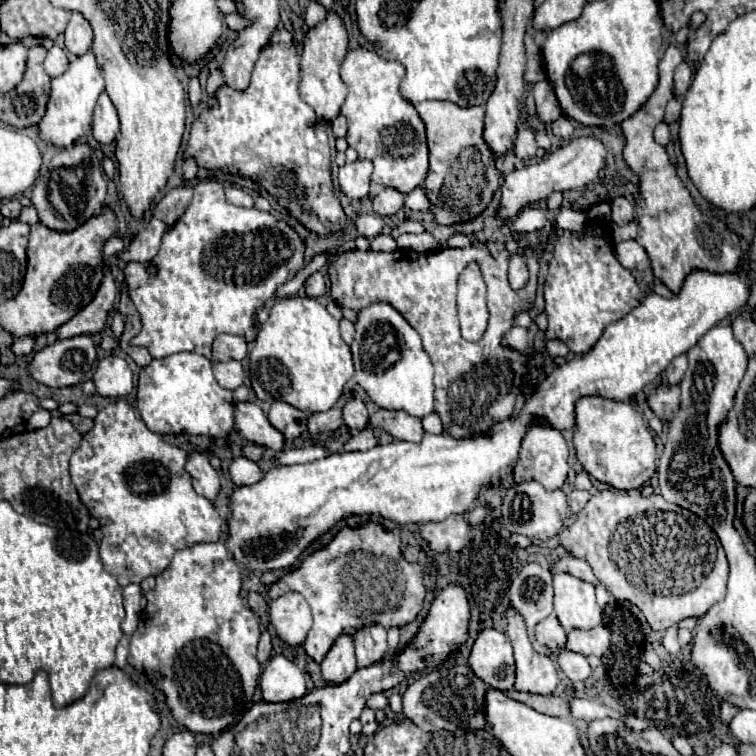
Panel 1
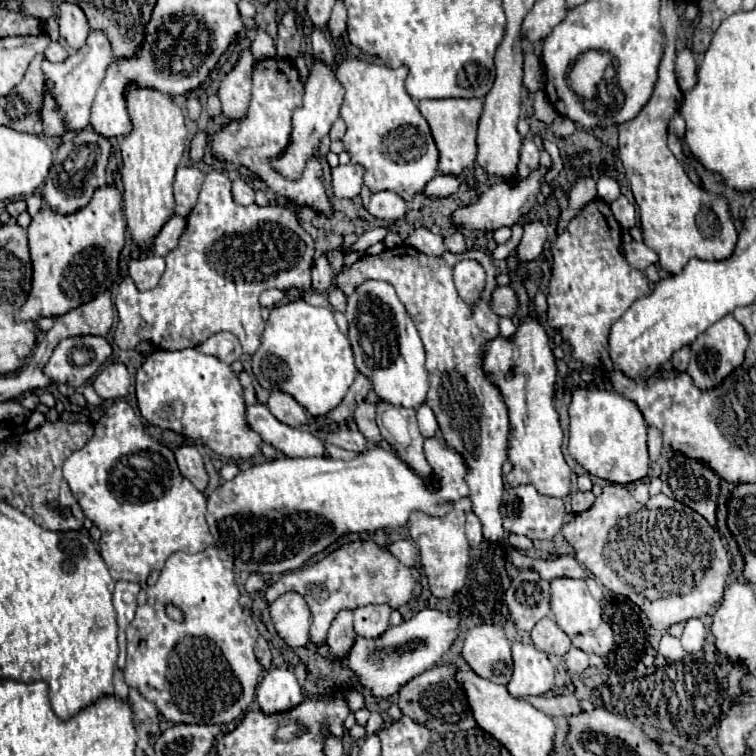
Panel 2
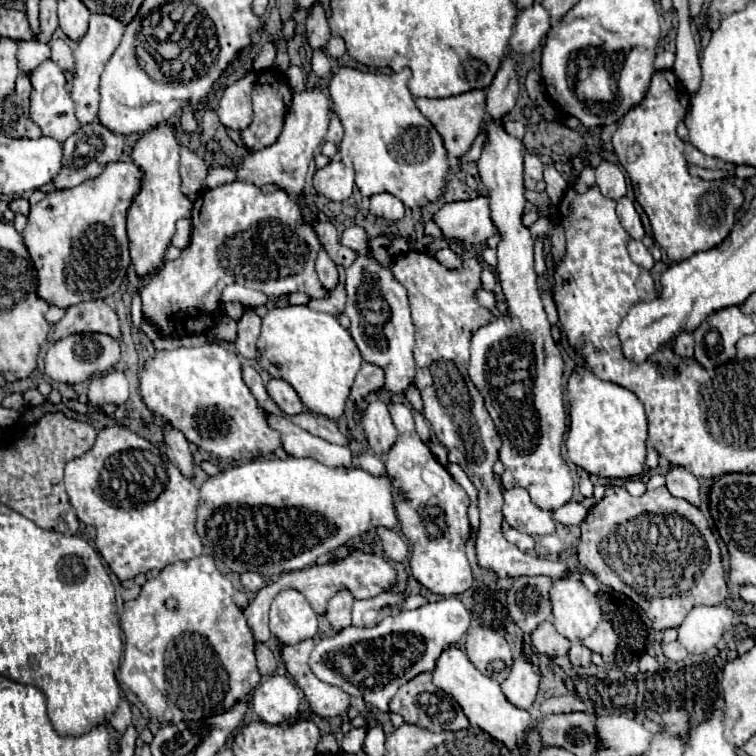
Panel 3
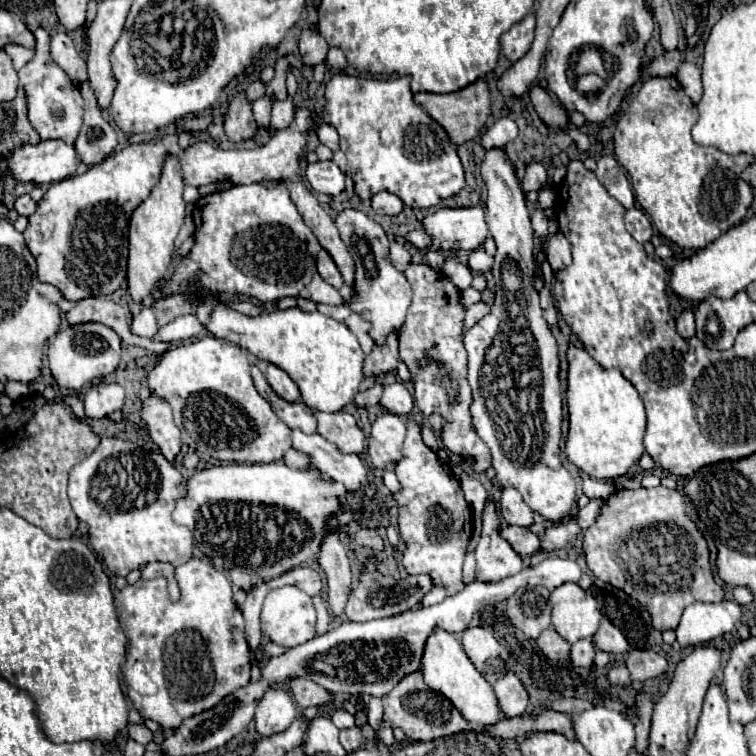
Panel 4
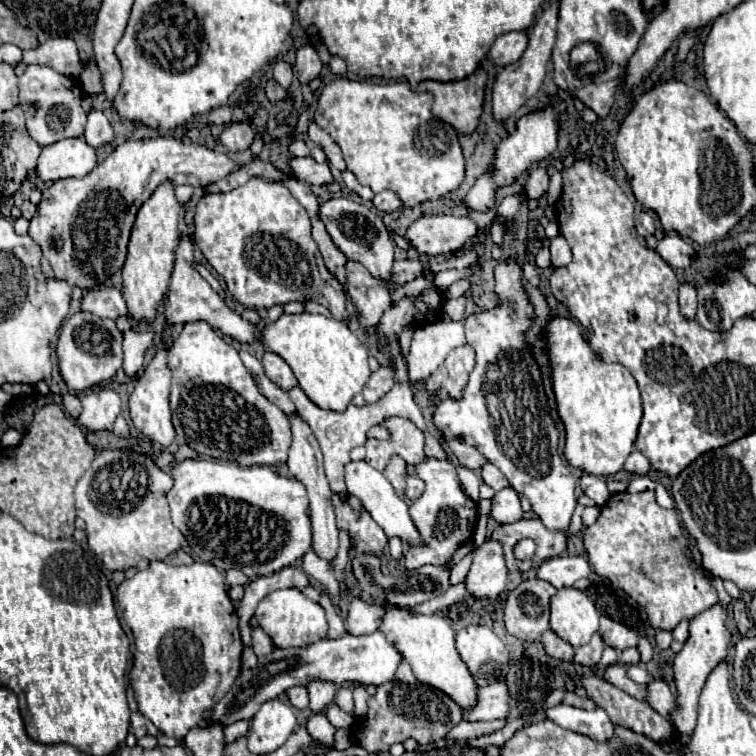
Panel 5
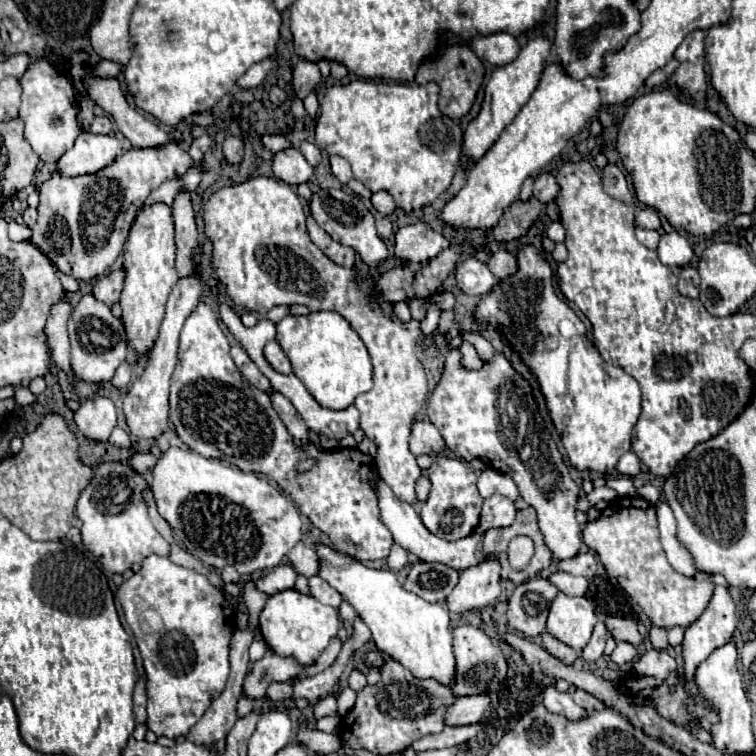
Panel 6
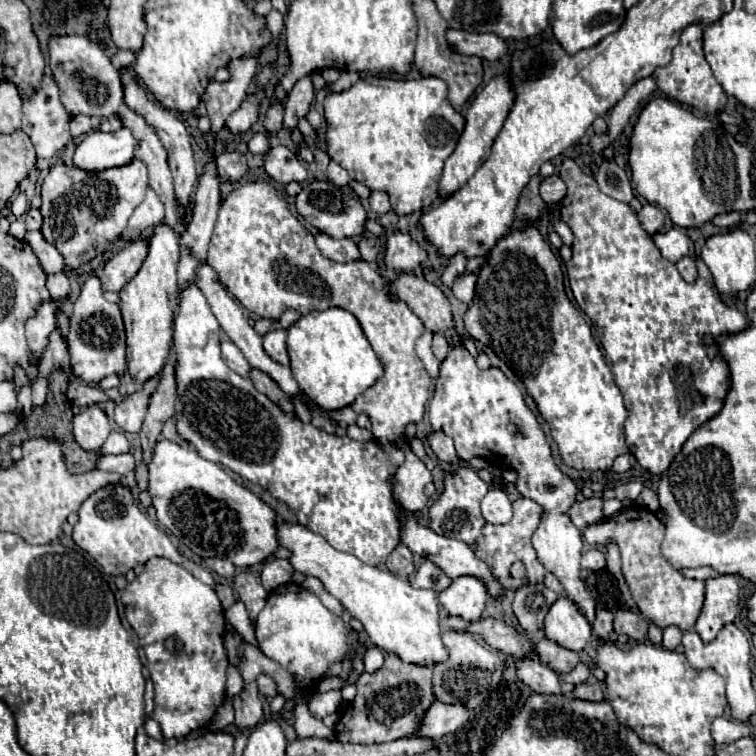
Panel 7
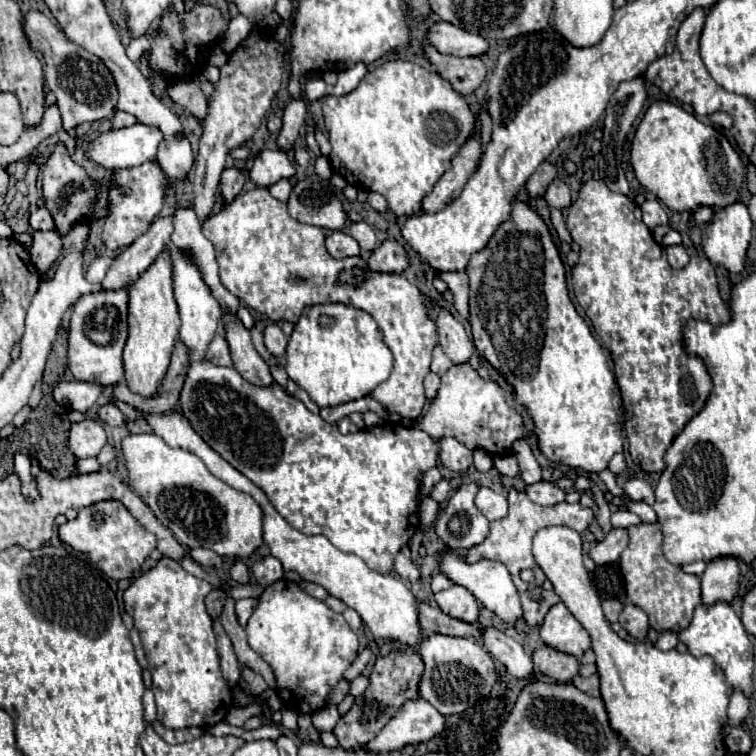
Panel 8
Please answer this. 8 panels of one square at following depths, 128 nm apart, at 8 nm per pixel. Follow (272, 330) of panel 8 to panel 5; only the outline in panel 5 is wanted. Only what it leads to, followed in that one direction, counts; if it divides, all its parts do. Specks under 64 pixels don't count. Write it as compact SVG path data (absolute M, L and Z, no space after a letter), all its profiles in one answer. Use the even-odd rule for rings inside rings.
M266 350L264 358L262 358L262 364L264 364L266 376L268 376L274 384L278 384L282 390L290 390L292 386L298 384L294 372L290 370L290 366L288 366L278 354Z

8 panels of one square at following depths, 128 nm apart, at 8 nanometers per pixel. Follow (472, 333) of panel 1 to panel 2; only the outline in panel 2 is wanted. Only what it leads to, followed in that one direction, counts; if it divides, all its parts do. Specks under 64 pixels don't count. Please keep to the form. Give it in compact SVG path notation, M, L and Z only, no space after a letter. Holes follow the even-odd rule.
M462 260L454 268L454 282L460 296L472 304L472 300L478 300L484 290L484 268L474 260Z

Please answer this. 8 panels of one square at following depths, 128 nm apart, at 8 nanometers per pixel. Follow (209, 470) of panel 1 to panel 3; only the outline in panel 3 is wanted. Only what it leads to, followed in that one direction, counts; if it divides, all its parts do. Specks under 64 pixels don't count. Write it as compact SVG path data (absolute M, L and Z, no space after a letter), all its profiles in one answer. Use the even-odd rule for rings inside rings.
M164 422L164 452L166 456L170 456L170 462L186 476L192 478L192 452L190 452L190 444L184 438L184 434L180 430L176 430L170 422Z

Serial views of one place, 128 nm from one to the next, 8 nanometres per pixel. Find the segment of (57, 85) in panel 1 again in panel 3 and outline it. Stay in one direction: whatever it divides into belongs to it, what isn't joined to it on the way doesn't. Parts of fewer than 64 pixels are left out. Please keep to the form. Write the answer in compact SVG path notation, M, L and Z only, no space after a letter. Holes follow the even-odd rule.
M94 12L90 16L90 28L86 32L86 36L80 40L74 56L76 56L76 76L74 74L66 74L68 76L68 90L72 92L72 98L76 100L76 118L80 120L80 124L88 124L94 122L98 118L98 104L100 104L100 74L106 66L106 62L110 60L112 52L118 48L120 40L122 40L122 32L124 32L124 22L110 16L110 14L98 14ZM30 40L30 42L20 42L18 44L18 66L20 72L30 72L32 68L36 68L36 64L44 62L48 58L48 44L42 44L38 40Z

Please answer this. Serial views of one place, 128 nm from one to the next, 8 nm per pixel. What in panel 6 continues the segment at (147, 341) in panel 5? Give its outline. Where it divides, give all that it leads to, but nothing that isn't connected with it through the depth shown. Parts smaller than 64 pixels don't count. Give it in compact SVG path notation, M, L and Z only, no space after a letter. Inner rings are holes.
M124 362L124 364L116 370L116 374L114 374L114 378L112 378L112 386L122 388L122 386L126 386L128 382L130 382L130 366L128 366L128 362Z

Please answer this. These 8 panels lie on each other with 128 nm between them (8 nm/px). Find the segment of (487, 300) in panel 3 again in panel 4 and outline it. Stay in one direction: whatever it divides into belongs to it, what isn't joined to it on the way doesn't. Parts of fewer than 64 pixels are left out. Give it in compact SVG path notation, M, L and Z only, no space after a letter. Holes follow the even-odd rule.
M468 288L468 290L462 290L462 292L460 292L460 304L462 304L464 308L472 306L474 302L480 302L480 292L478 292L478 290Z

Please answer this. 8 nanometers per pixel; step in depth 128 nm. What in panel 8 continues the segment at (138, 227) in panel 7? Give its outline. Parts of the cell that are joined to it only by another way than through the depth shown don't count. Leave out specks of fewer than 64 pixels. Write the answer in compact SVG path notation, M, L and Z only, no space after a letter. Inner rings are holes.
M146 162L136 168L124 168L124 170L112 172L110 188L108 188L110 212L104 220L104 232L102 232L102 240L106 248L120 252L146 232L146 230L138 230L138 220L152 222L160 214L162 204L164 204L164 186L168 181L167 176L156 162Z

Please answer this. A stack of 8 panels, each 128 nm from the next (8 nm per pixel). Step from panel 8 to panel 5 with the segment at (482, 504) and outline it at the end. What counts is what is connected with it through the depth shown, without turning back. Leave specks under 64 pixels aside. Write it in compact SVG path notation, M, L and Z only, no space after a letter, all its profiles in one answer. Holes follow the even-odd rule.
M502 488L496 492L492 498L492 508L490 508L490 518L496 520L498 524L512 524L522 518L522 508L520 500L514 488Z

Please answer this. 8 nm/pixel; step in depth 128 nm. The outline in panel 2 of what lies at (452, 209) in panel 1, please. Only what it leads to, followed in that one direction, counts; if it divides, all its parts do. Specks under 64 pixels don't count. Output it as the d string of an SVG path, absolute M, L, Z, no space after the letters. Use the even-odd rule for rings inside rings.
M448 98L448 100L420 100L418 110L430 124L432 136L440 150L440 172L462 174L474 168L476 162L476 128L482 114L482 98Z

